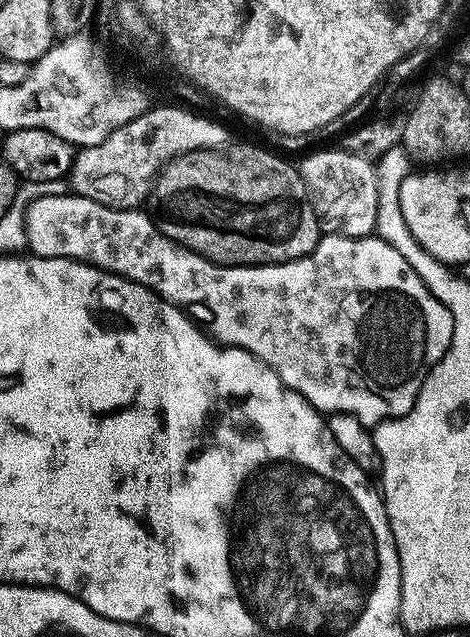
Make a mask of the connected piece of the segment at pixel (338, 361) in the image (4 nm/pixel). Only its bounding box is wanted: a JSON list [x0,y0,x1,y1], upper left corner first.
[23,193,453,428]

